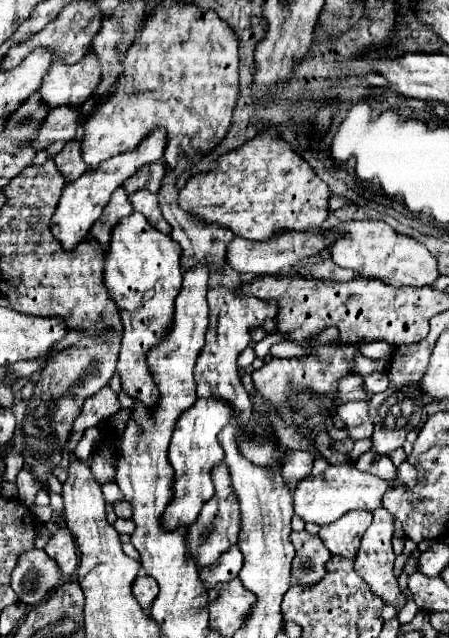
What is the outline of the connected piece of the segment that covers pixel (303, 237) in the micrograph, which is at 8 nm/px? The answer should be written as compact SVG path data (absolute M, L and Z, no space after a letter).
M284 232L278 234L276 238L268 240L268 242L248 242L244 238L234 238L228 244L226 250L226 264L236 270L238 274L278 274L284 272L292 266L296 266L298 262L318 256L324 248L328 248L334 242L332 236L322 236L322 234L310 234L310 232Z

